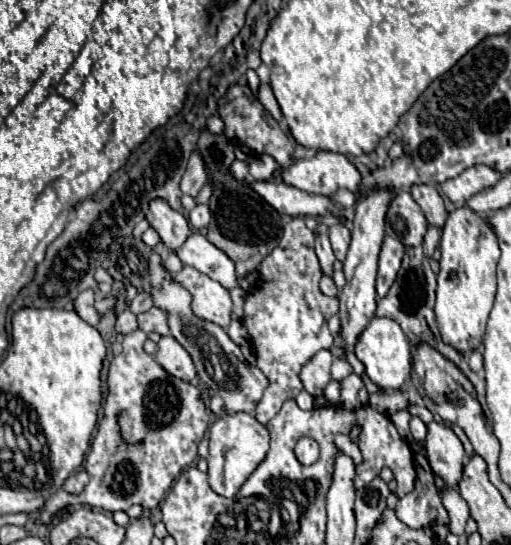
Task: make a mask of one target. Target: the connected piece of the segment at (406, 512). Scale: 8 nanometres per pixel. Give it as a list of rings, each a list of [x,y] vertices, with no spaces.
[[[421,454],[415,456],[415,470],[417,470],[415,488],[403,498],[399,498],[395,508],[397,518],[409,528],[423,528],[431,524],[449,526],[449,514],[441,502],[439,490],[435,488],[433,472],[425,456]]]

